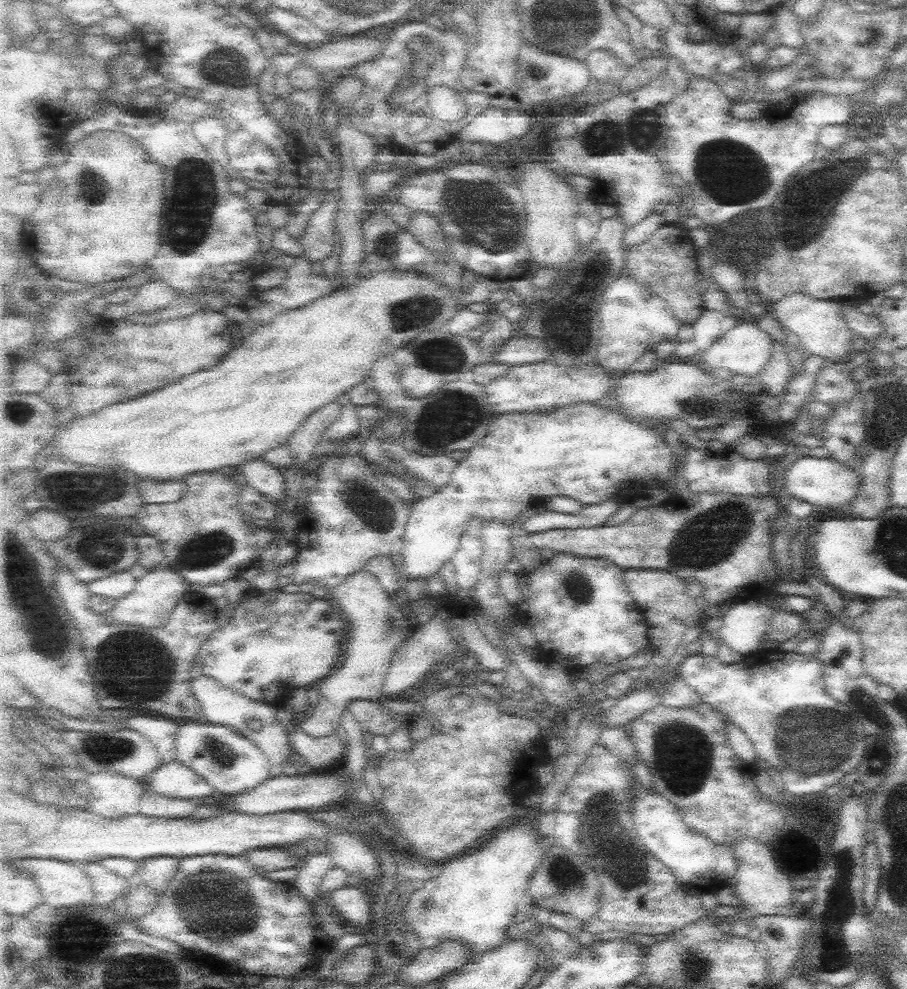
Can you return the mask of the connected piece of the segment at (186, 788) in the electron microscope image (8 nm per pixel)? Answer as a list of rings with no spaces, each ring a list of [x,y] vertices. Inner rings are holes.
[[[178,759],[162,763],[150,777],[150,788],[168,798],[206,798],[216,791],[200,774]]]

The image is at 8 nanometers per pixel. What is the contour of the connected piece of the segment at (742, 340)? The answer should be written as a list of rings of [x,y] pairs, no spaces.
[[[750,318],[738,322],[734,328],[723,334],[712,346],[708,347],[704,353],[704,361],[700,363],[706,371],[717,371],[720,368],[742,374],[746,376],[760,377],[760,372],[768,364],[772,354],[772,338],[771,336],[753,324]]]

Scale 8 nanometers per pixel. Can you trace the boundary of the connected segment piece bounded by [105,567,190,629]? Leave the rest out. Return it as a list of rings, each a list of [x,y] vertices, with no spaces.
[[[154,568],[138,578],[134,590],[119,601],[115,601],[112,609],[105,612],[107,622],[108,624],[118,622],[118,624],[145,626],[149,629],[163,627],[170,620],[176,603],[182,600],[189,590],[190,584],[176,570]]]

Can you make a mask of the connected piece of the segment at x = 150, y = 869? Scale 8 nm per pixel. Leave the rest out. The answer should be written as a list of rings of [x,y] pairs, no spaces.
[[[160,856],[143,860],[138,868],[142,883],[156,895],[162,895],[176,875],[180,859],[172,856]]]

